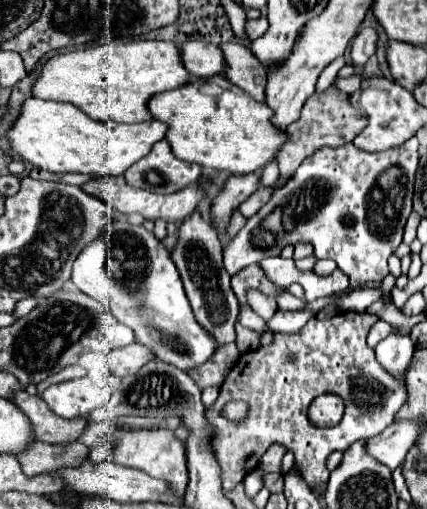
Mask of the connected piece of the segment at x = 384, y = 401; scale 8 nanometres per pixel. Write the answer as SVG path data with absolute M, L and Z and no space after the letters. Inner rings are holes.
M340 312L332 318L312 318L298 334L276 332L268 346L246 352L226 376L220 396L206 410L210 424L216 430L214 454L222 466L222 488L234 490L248 472L258 468L258 462L268 446L280 442L296 454L296 464L314 488L328 480L326 460L334 450L346 450L352 442L372 438L394 422L394 416L408 400L406 382L392 378L380 368L374 350L367 344L368 330L378 320L362 312ZM320 394L340 394L346 404L340 424L334 428L312 428L306 410ZM230 400L248 404L248 414L240 422L222 416Z

